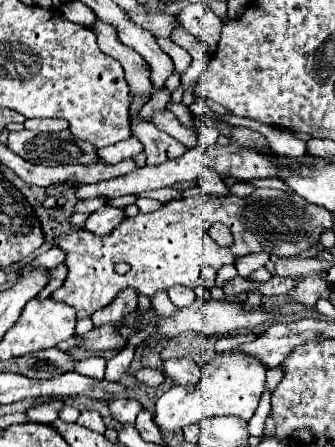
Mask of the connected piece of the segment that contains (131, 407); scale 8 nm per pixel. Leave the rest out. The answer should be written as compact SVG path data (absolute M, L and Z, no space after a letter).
M114 399L110 403L110 413L120 423L134 423L134 419L140 411L142 411L142 405L134 399Z

